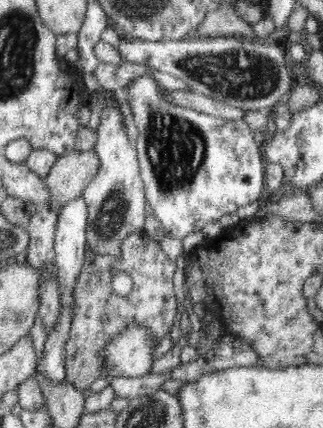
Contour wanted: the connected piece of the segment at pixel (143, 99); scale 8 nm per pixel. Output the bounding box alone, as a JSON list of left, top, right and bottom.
[127,73,267,240]

